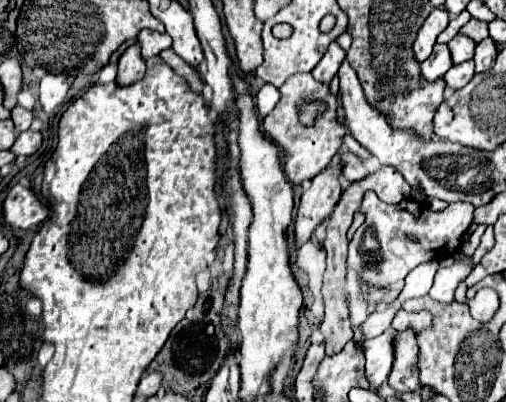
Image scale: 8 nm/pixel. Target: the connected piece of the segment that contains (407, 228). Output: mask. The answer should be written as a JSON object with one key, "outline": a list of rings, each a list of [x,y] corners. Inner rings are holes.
{"outline":[[[372,191],[364,193],[360,211],[366,219],[348,243],[348,267],[360,275],[362,283],[378,289],[388,287],[396,281],[402,281],[404,275],[408,275],[416,265],[454,255],[454,251],[460,249],[462,235],[472,223],[472,203],[448,203],[448,207],[442,211],[432,211],[426,203],[418,203],[418,209],[412,213],[408,209],[410,201],[412,199],[404,199],[404,203],[390,205],[372,195]],[[368,241],[376,241],[378,253],[368,247]]]}

